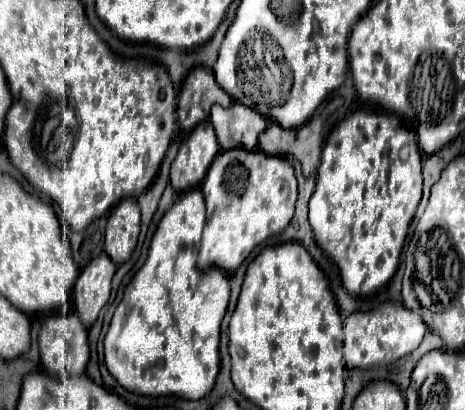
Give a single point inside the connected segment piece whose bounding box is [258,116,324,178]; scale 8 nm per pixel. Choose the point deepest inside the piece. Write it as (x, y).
(305, 145)

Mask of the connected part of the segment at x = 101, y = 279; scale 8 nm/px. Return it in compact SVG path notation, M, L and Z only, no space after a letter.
M100 254L78 276L74 286L74 304L86 328L96 322L102 306L110 298L110 282L114 272L116 264L108 258L108 254Z

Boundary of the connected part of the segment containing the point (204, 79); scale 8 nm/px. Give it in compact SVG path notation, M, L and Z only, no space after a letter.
M198 66L186 76L178 96L176 112L178 112L180 130L190 132L200 122L204 122L210 116L212 104L220 104L222 108L228 108L232 104L232 98L228 98L228 94L220 90L210 70Z

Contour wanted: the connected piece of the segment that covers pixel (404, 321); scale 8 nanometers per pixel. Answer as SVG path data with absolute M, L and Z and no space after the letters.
M384 302L368 312L354 312L344 320L344 362L348 368L368 370L372 366L388 366L416 350L426 334L422 318L400 302Z

